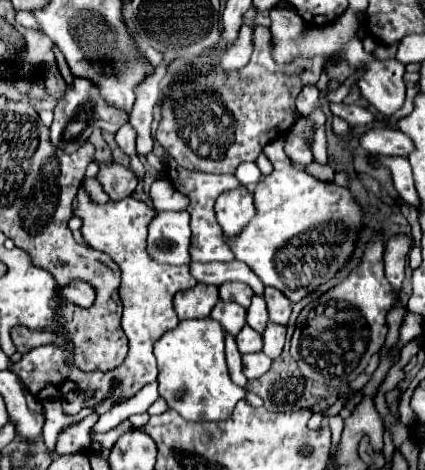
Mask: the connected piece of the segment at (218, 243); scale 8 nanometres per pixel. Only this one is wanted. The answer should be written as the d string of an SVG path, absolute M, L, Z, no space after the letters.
M164 154L164 160L166 160L166 176L170 178L170 182L174 184L174 188L184 194L190 204L186 208L186 212L190 214L190 228L192 228L192 240L190 240L190 256L194 262L230 262L234 260L234 254L228 246L228 242L224 240L224 232L222 228L218 226L216 222L216 214L214 214L214 202L216 198L230 190L230 188L238 188L240 182L234 174L206 174L206 172L192 172L192 170L186 170L178 164L174 164L174 160Z

